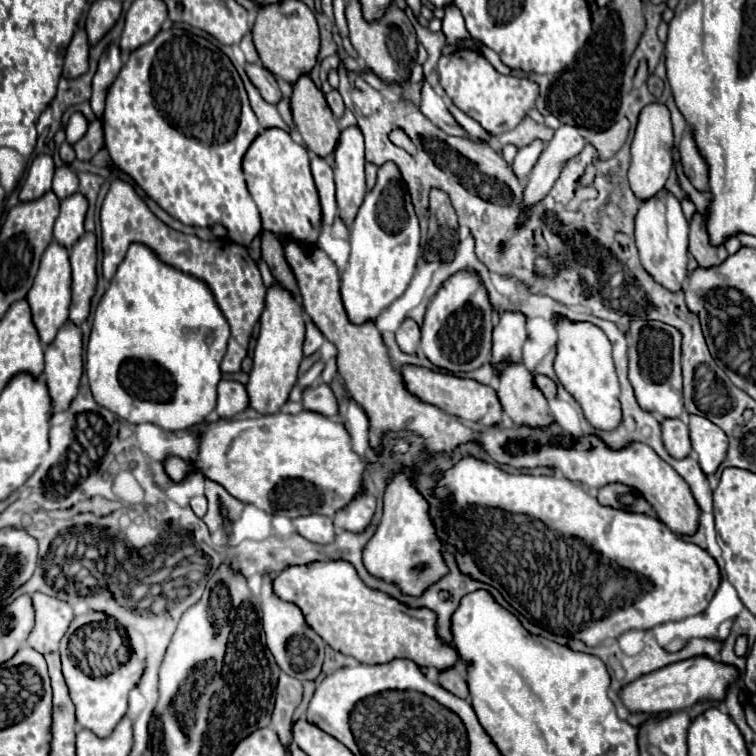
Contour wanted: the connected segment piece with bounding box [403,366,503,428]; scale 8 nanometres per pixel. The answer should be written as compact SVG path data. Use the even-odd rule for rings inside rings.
M403 366L403 380L409 388L409 392L417 398L421 398L427 404L433 404L447 414L459 416L467 424L477 424L481 428L489 428L493 424L501 424L501 402L497 398L497 392L491 386L479 384L469 378L459 378L453 374L441 374L441 372L431 372L421 366Z

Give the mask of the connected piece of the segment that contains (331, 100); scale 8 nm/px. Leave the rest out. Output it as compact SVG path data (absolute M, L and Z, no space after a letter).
M331 90L329 94L325 94L325 98L327 98L327 104L329 104L333 116L339 120L339 118L343 116L343 112L345 112L345 106L343 106L343 100L341 100L341 94L339 94L337 90Z

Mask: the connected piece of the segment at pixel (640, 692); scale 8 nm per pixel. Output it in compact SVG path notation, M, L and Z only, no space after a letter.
M695 656L691 660L683 660L671 664L667 668L655 670L647 676L639 676L637 680L625 684L619 690L619 698L629 712L677 712L679 708L691 708L703 700L721 700L733 680L737 680L739 672L733 666L713 662L707 656Z

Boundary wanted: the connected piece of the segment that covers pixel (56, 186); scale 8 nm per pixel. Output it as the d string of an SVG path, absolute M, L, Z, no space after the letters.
M61 166L61 168L55 170L55 176L53 176L53 192L57 194L59 200L75 194L77 192L77 186L79 186L79 180L77 180L75 172L69 166Z

